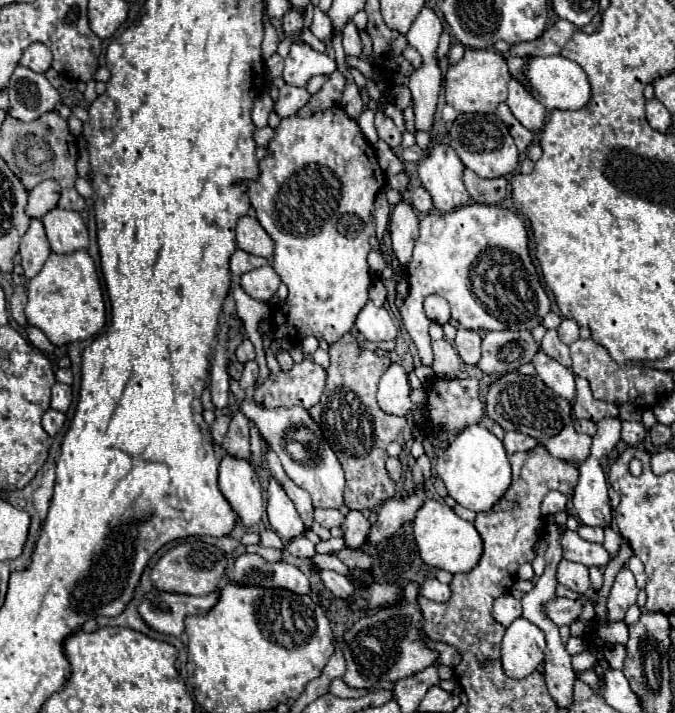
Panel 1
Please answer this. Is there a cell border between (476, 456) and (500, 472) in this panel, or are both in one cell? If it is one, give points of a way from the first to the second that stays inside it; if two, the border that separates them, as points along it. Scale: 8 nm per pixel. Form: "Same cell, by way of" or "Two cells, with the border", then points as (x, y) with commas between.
Same cell, by way of (483, 471), (491, 479)

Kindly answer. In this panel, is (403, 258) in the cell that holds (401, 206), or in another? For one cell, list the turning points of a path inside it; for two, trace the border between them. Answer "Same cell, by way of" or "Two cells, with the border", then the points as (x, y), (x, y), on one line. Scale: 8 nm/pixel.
Same cell, by way of (406, 232)

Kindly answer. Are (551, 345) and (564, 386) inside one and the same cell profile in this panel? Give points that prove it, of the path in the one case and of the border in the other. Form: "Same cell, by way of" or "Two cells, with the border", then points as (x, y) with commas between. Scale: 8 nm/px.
Two cells, with the border (538, 351), (546, 353), (546, 355), (548, 355), (548, 357), (552, 357), (552, 359), (556, 359), (556, 361), (564, 365), (564, 367), (571, 368)

